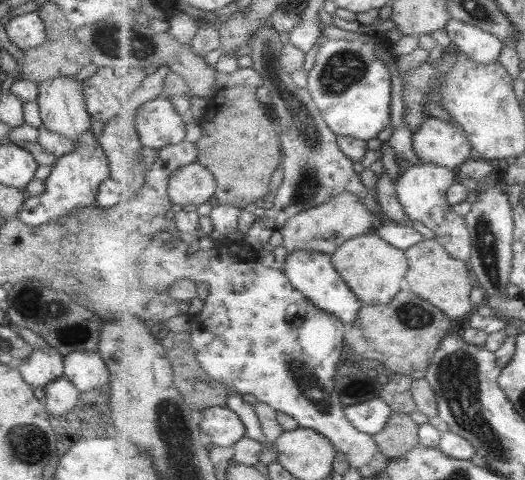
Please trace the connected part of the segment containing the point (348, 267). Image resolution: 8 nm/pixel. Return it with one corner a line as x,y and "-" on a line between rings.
375,232
347,240
332,254
332,261
357,297
369,305
386,304
393,300
405,287
406,273
410,271
405,250
391,245

